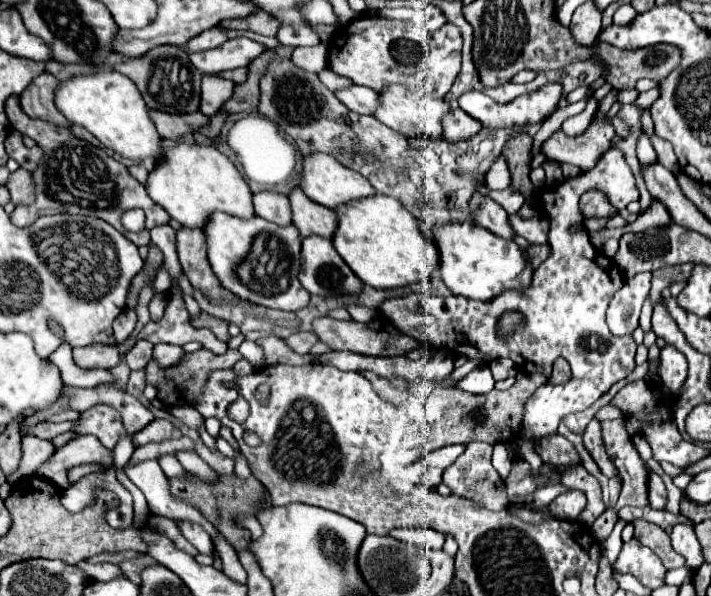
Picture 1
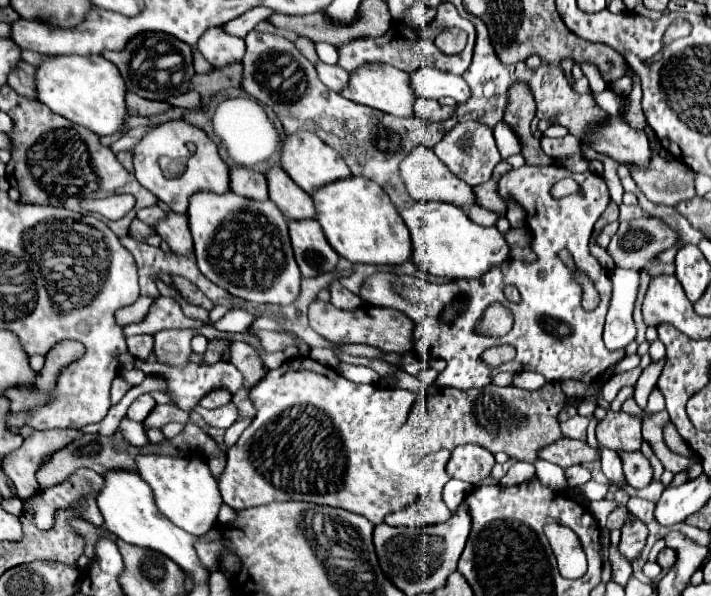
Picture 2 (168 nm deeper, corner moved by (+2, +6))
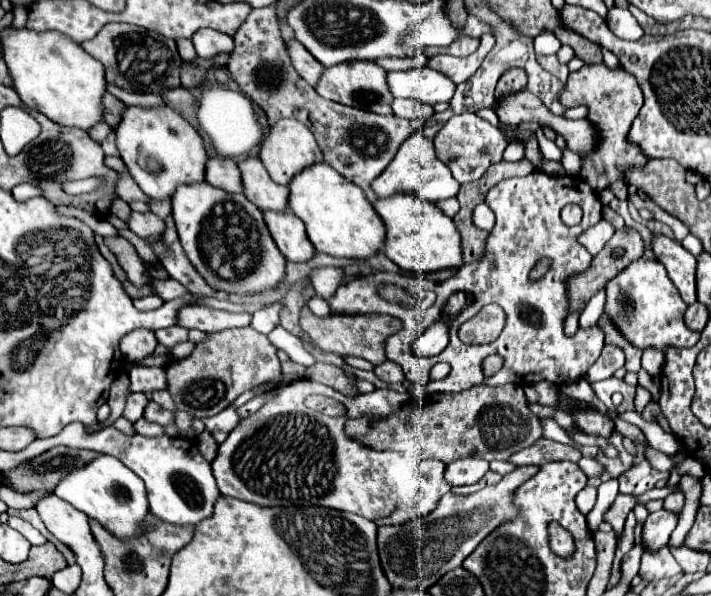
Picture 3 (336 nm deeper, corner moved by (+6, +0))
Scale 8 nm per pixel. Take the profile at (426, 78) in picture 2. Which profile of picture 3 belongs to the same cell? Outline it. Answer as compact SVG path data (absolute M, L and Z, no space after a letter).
M410 68L410 70L390 70L386 72L386 82L396 98L416 98L426 104L450 102L456 84L432 70L432 68Z

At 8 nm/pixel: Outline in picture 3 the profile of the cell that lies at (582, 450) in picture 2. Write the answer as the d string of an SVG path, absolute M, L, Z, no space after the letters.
M540 438L536 440L536 444L512 454L508 458L508 462L512 462L514 466L526 466L526 464L534 464L534 466L544 466L548 462L556 462L556 460L570 460L570 462L578 462L582 458L582 454L578 452L578 448L568 446L568 444L560 444L548 438Z

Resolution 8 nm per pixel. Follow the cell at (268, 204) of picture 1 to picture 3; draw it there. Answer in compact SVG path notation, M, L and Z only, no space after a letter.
M208 158L206 160L206 180L226 192L240 192L240 170L230 158Z

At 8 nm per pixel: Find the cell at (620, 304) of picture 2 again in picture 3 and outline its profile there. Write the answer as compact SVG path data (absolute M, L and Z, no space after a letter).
M606 346L600 354L600 358L596 360L596 364L586 372L586 380L588 382L596 382L596 380L606 380L610 378L618 368L624 366L624 352L620 348L612 348Z

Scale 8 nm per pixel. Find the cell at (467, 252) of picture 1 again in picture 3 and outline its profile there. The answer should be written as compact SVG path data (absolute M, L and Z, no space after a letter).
M396 194L388 198L378 198L372 206L386 228L386 238L380 252L388 256L394 264L398 264L402 270L436 272L442 268L462 266L460 234L452 218L448 218L432 202L420 200L420 196L412 194Z

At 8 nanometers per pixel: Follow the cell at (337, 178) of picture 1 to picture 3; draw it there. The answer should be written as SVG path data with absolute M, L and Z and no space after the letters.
M280 118L274 126L270 126L270 132L264 136L258 158L262 160L264 168L276 184L288 184L292 176L296 176L296 172L304 170L304 166L322 162L322 152L312 132L302 122L298 122L296 118Z

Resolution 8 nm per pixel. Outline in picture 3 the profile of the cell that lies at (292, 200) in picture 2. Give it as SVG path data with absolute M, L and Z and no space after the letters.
M246 158L238 162L242 172L242 194L252 200L260 210L284 212L288 208L288 188L272 182L260 158Z

